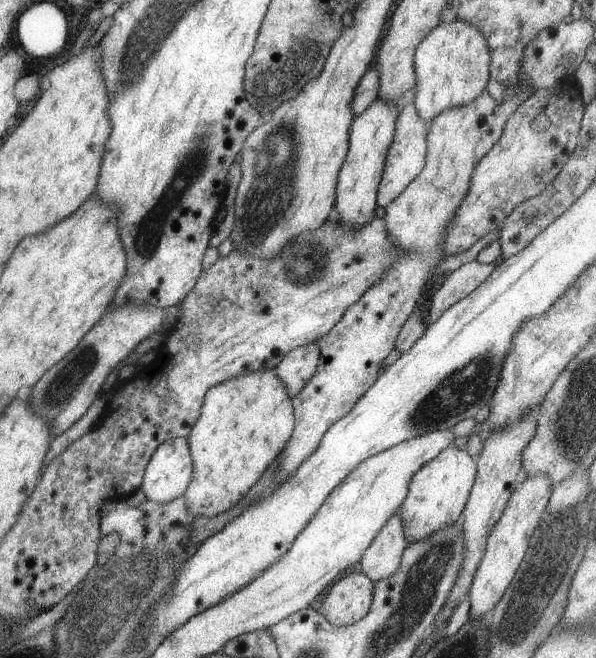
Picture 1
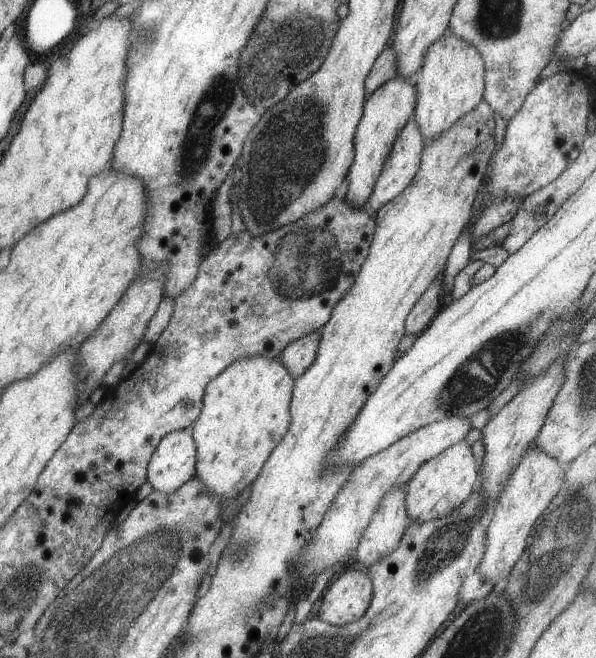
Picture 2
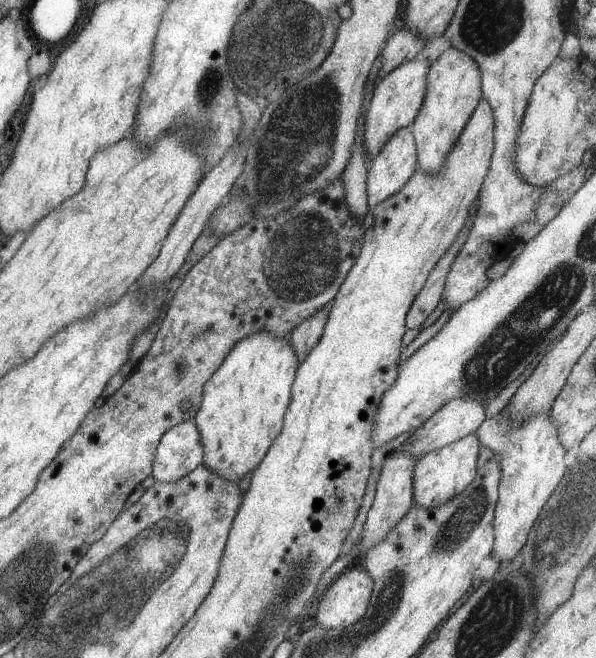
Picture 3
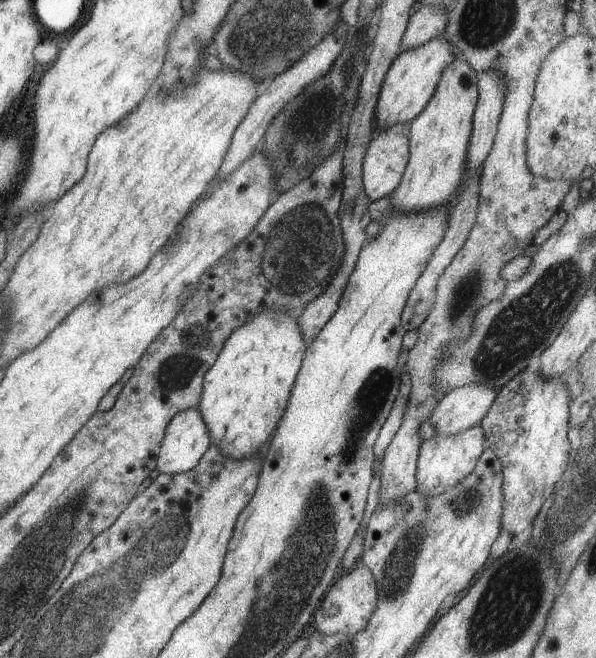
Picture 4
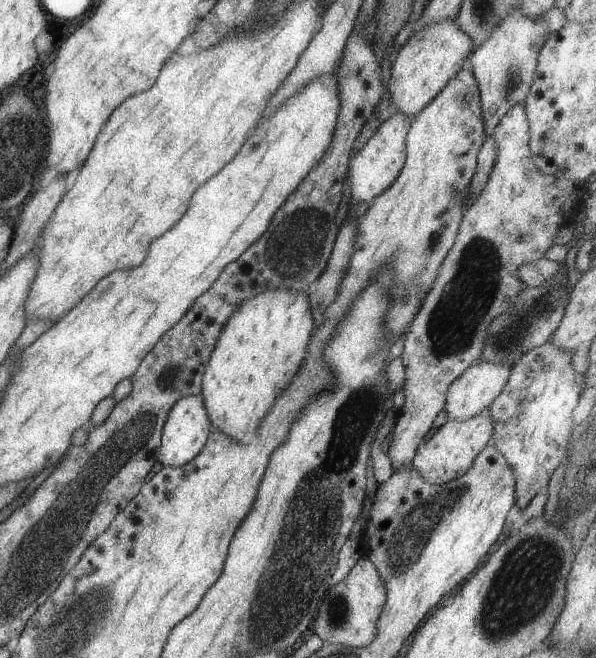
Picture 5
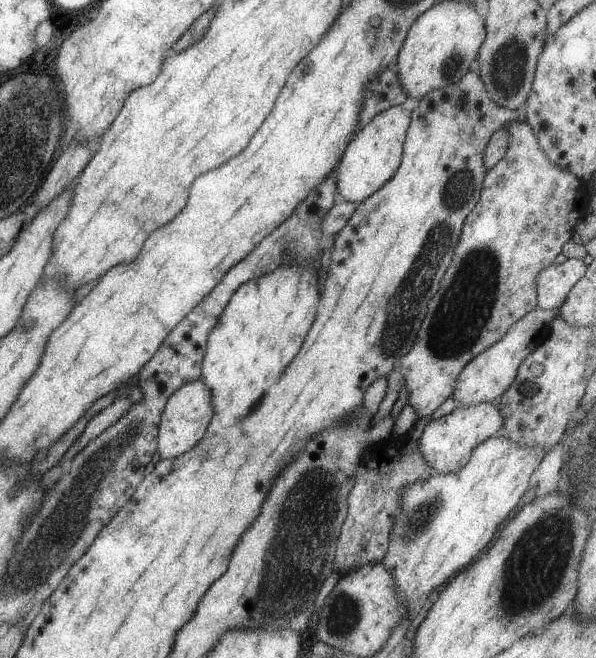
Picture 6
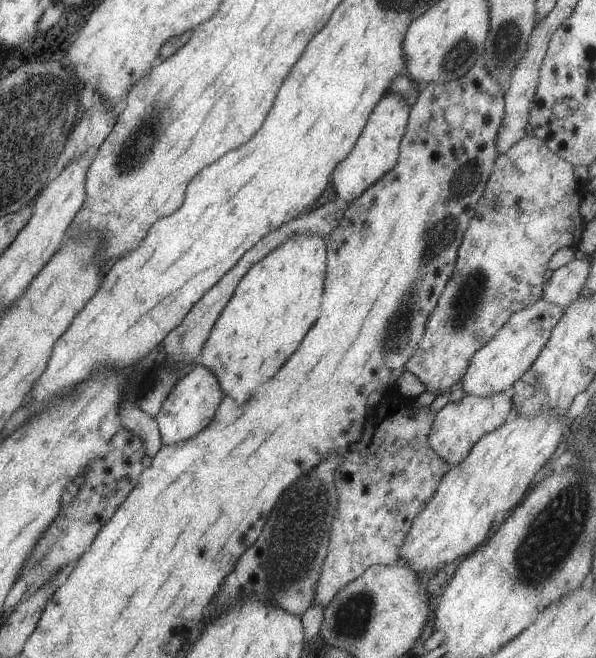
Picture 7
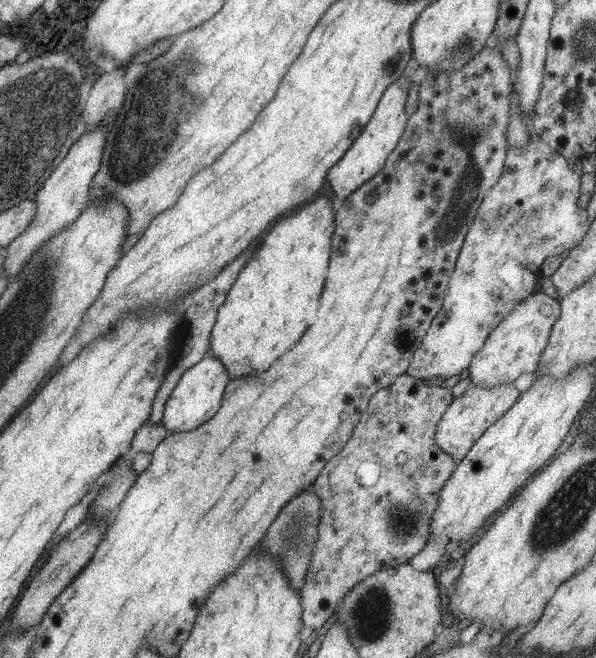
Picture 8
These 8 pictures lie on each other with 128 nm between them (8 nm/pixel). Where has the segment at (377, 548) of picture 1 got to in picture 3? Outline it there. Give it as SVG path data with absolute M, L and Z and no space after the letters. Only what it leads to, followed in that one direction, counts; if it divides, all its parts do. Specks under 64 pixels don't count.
M393 450L385 456L379 480L376 483L375 499L372 502L357 546L358 554L365 555L374 545L383 541L404 515L413 507L413 470L416 459L407 451Z

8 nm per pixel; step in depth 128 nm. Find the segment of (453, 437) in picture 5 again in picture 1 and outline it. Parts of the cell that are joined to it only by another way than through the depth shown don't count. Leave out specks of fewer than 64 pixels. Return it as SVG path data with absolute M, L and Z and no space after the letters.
M448 447L437 454L428 464L412 475L408 494L397 510L403 522L407 544L423 541L443 526L460 523L461 514L476 480L477 466L475 458L466 451Z

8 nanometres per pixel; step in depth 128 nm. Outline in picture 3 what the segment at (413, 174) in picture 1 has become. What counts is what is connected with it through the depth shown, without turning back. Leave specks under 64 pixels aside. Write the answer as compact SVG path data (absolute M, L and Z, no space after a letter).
M410 126L397 130L369 162L367 203L374 208L396 194L415 173L417 146Z

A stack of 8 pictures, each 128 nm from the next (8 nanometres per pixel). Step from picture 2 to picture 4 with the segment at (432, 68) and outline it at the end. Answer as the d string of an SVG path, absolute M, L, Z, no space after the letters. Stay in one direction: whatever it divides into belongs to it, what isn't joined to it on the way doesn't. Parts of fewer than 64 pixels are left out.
M459 58L452 59L441 72L439 85L424 107L424 110L413 118L409 126L409 161L400 184L392 192L392 209L397 213L417 213L432 210L436 207L452 206L452 198L458 194L459 184L467 163L468 143L473 129L473 114L479 97L477 72Z

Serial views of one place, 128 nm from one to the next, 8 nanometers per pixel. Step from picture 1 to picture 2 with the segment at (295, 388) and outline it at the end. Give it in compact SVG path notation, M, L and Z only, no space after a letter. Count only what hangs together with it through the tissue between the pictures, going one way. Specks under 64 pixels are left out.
M311 332L291 342L278 357L291 377L296 380L316 360L320 332Z

